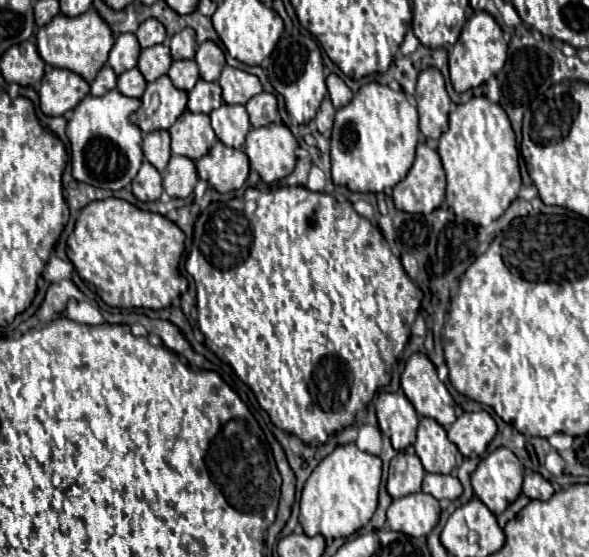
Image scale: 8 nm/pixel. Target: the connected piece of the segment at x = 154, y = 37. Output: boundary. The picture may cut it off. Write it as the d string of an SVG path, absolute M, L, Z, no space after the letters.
M149 19L139 25L139 31L135 33L135 37L137 37L141 49L159 45L165 41L165 27L157 19Z

